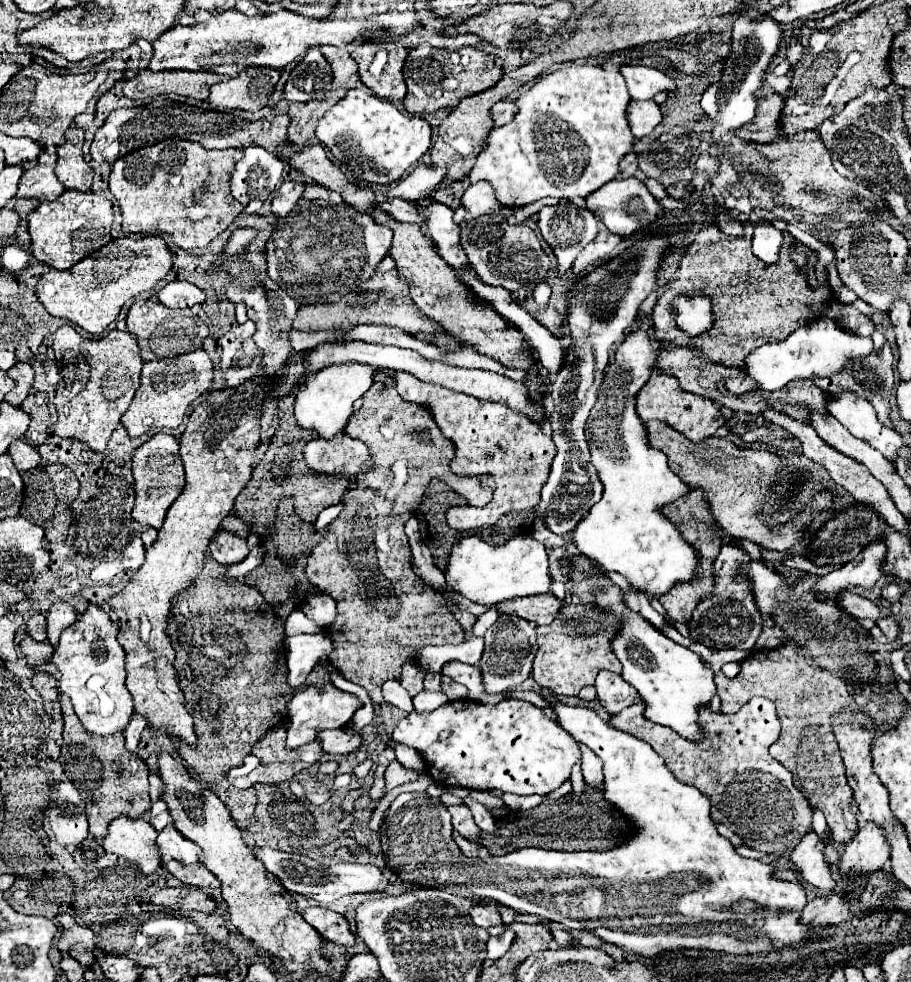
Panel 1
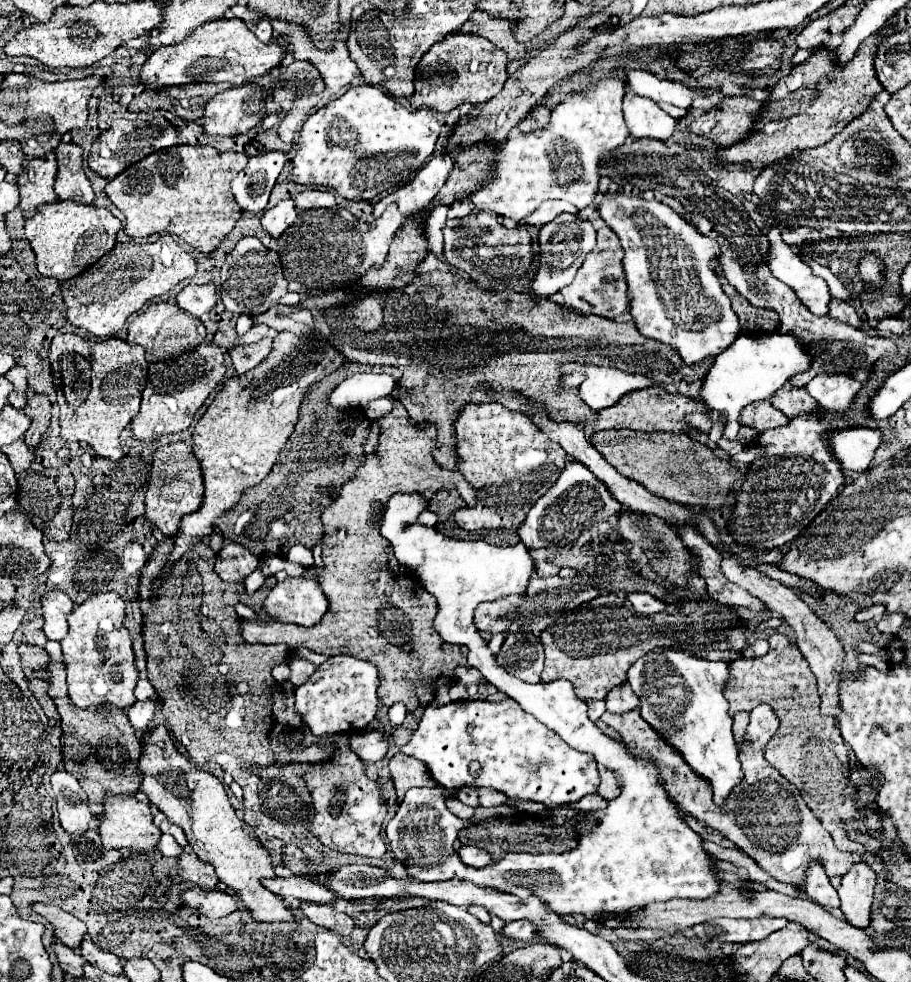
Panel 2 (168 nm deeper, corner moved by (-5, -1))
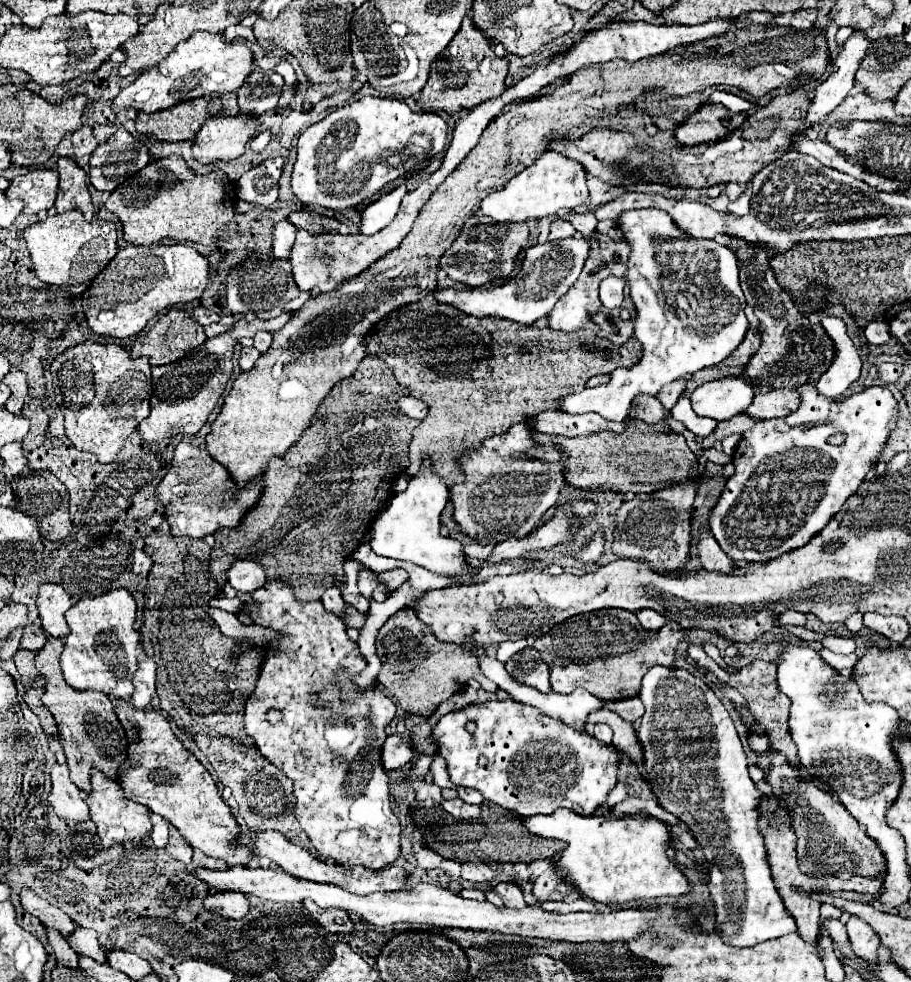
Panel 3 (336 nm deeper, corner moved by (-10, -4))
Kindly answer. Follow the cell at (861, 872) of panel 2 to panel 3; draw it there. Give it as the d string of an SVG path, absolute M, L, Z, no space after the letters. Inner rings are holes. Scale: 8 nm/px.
M857 915L849 917L847 933L849 933L855 955L863 957L869 963L877 963L879 935L875 935L875 931L871 931L871 927L867 927L867 923L863 923L863 919L859 919Z

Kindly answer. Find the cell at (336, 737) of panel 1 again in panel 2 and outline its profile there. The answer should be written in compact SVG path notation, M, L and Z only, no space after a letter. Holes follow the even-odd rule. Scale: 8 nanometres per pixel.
M362 730L350 736L350 748L364 762L378 762L388 752L388 740L378 730Z

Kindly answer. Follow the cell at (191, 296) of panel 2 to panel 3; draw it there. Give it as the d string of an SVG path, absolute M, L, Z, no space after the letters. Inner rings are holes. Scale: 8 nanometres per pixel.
M197 305L197 307L193 309L193 317L195 317L203 327L209 325L209 323L219 321L219 315L217 315L211 307L205 307L205 305Z

